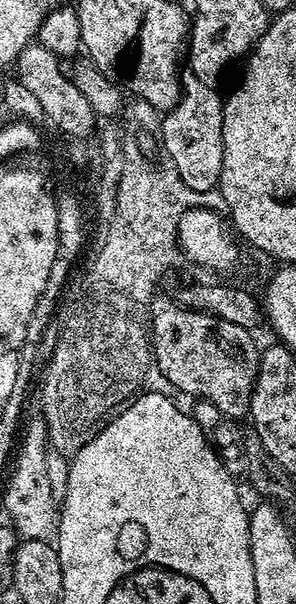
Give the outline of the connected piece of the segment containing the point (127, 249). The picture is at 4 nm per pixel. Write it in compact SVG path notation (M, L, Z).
M132 148L125 157L125 169L122 172L121 185L117 193L117 211L114 213L113 223L107 231L103 232L104 244L100 247L100 252L92 259L92 264L88 267L88 272L84 275L84 281L79 284L78 289L84 293L84 303L80 303L80 311L72 315L72 323L62 323L59 328L60 336L56 339L56 348L52 351L52 360L48 363L48 372L44 375L44 412L42 418L44 424L48 426L48 441L53 452L65 457L77 455L94 437L116 416L124 412L124 408L129 407L140 395L149 395L157 391L159 395L171 396L174 388L166 377L162 377L162 369L158 369L156 364L156 354L152 352L152 336L150 334L150 304L154 298L156 283L168 272L173 265L181 263L182 252L179 248L180 221L183 216L191 210L204 210L222 213L227 210L225 198L219 188L207 190L206 193L199 193L196 189L191 189L186 185L172 166L165 169L158 169L140 150Z

